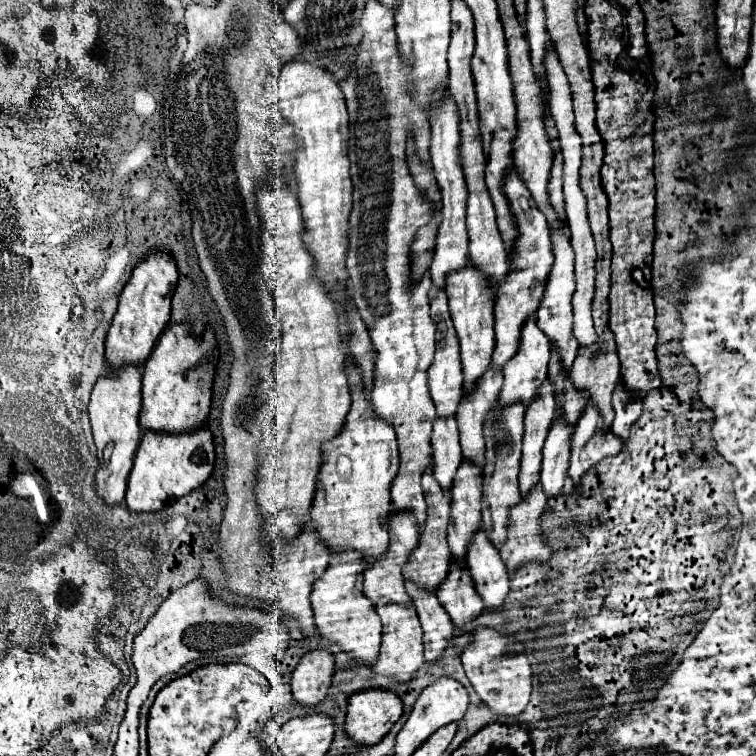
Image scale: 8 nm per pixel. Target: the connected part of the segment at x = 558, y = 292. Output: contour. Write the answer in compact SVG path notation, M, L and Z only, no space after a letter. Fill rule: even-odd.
M560 225L558 229L550 227L550 241L552 241L552 253L554 253L554 265L548 273L546 279L546 289L544 289L544 297L538 309L538 327L548 335L550 341L556 343L558 353L562 357L562 365L568 371L572 367L572 361L576 357L578 351L578 341L572 333L572 295L574 295L574 251L570 247L570 235L568 229L564 225Z

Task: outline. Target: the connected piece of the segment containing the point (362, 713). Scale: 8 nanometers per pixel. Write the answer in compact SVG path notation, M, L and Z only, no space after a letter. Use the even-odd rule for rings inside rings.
M362 689L348 699L346 733L362 745L374 745L402 715L402 701L384 689Z

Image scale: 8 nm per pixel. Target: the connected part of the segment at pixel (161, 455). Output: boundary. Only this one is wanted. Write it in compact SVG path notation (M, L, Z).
M206 425L188 433L146 431L128 477L126 505L138 513L158 511L168 501L198 489L210 477L212 467L214 467L214 443L212 433Z

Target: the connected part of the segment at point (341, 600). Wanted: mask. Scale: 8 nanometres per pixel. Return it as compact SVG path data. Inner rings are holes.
M348 549L344 553L334 555L324 575L314 581L310 603L312 603L314 619L322 637L340 645L344 651L356 655L360 663L372 667L376 663L378 649L380 649L382 623L374 603L362 591L362 581L364 581L362 573L364 573L364 563L362 563L360 551Z

